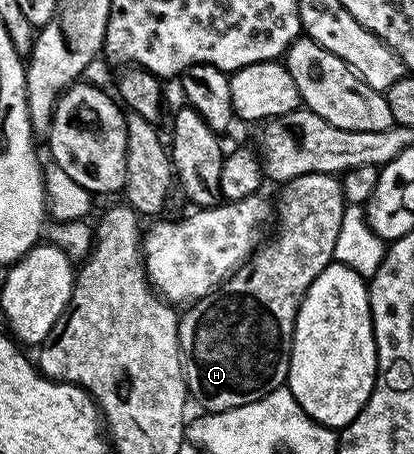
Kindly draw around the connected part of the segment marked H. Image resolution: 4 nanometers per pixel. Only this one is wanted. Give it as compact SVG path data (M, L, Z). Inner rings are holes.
M306 174L297 176L280 190L283 191L279 194L280 206L277 206L279 231L275 239L268 246L260 245L218 288L190 303L184 309L187 311L182 311L179 320L179 352L183 355L183 378L187 382L187 393L204 406L204 411L212 414L253 404L253 400L261 400L286 383L297 312L309 284L321 276L335 256L341 216L349 205L343 196L342 181L333 174Z

